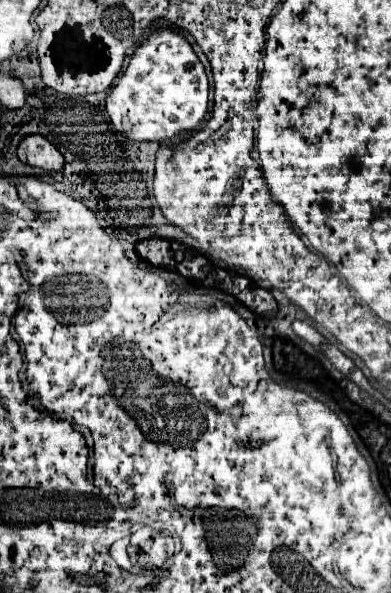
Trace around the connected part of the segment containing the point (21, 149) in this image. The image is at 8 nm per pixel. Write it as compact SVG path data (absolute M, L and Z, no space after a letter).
M28 135L18 145L18 159L32 167L42 169L56 169L60 171L64 167L62 153L42 135Z

